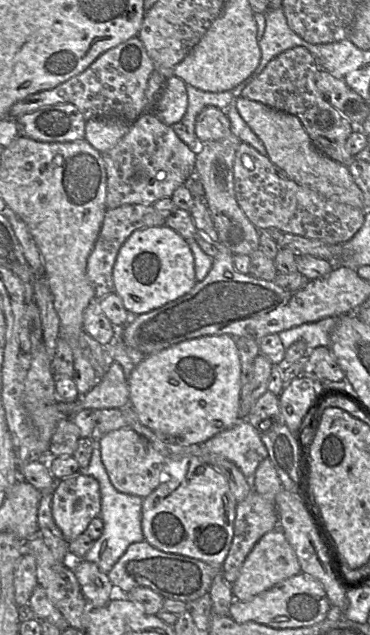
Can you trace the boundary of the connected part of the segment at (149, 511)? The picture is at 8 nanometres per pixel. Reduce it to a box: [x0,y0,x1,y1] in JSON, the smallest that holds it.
[141,456,236,616]

